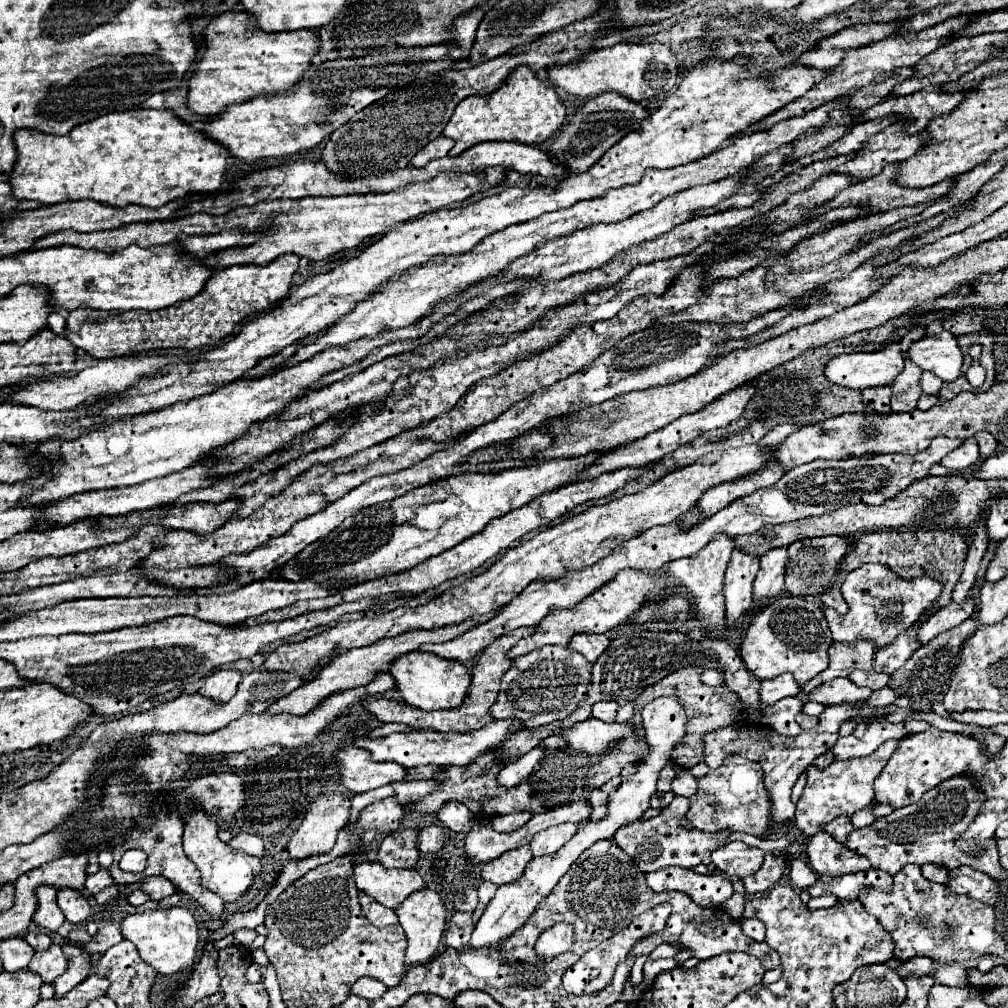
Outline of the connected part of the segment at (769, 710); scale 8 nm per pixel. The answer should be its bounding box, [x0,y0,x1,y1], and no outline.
[759,697,803,737]

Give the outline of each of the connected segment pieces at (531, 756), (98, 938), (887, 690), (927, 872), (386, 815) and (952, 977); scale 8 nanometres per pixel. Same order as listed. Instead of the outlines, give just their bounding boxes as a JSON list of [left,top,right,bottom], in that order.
[[497,743,545,787],[81,923,123,955],[867,687,895,707],[921,863,949,885],[349,797,403,833],[933,965,969,987]]

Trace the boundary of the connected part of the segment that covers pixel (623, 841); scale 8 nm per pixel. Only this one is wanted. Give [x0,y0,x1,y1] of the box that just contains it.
[615,797,729,873]

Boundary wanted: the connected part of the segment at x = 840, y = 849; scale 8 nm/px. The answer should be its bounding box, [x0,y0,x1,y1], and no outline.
[807,831,871,877]

